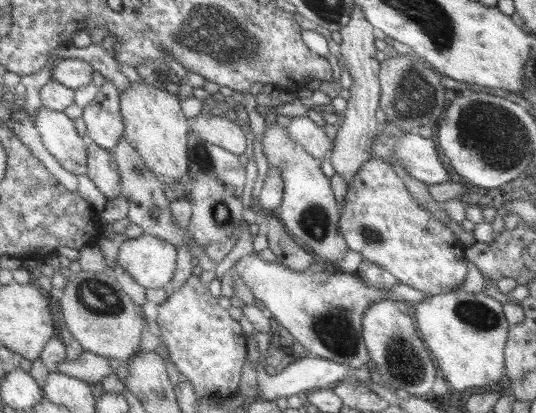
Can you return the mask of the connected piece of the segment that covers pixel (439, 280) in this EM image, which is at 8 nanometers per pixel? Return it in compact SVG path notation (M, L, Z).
M371 159L354 176L354 182L348 185L339 227L350 250L359 252L363 260L385 268L399 278L401 284L410 285L414 290L432 296L446 293L453 286L458 286L466 276L465 247L454 238L447 226L440 224L410 196L410 191L396 170L382 159Z

